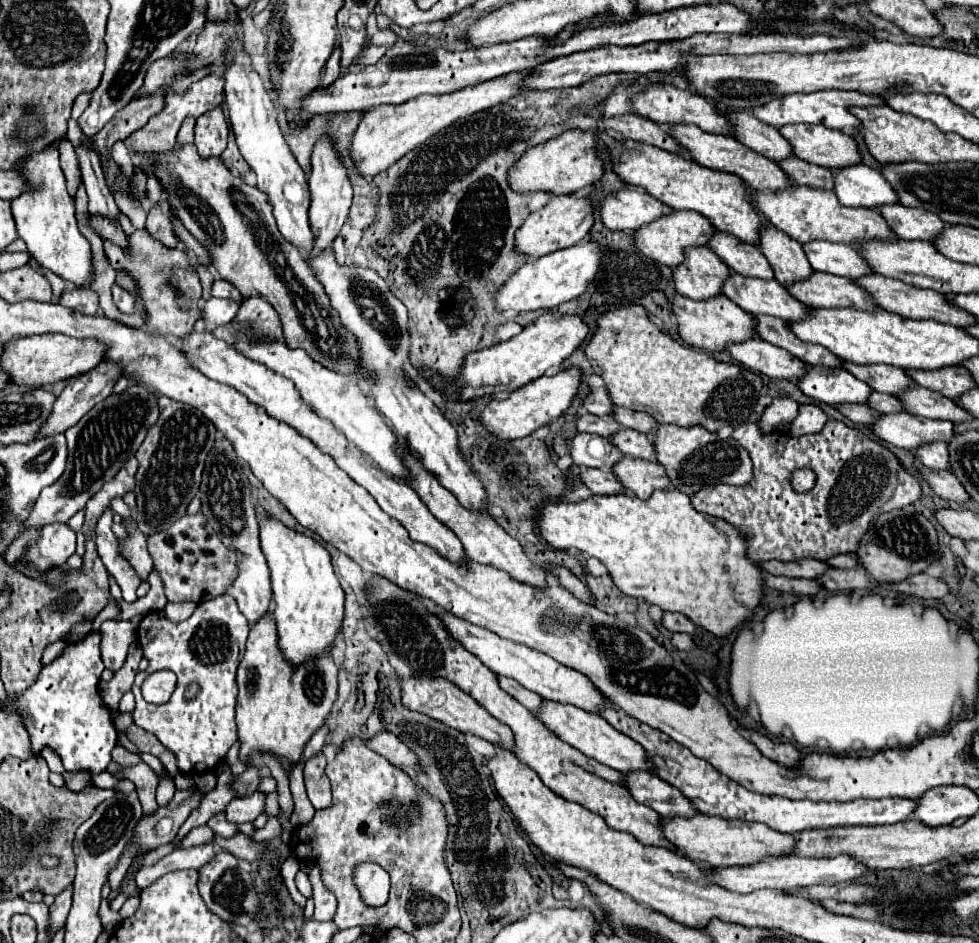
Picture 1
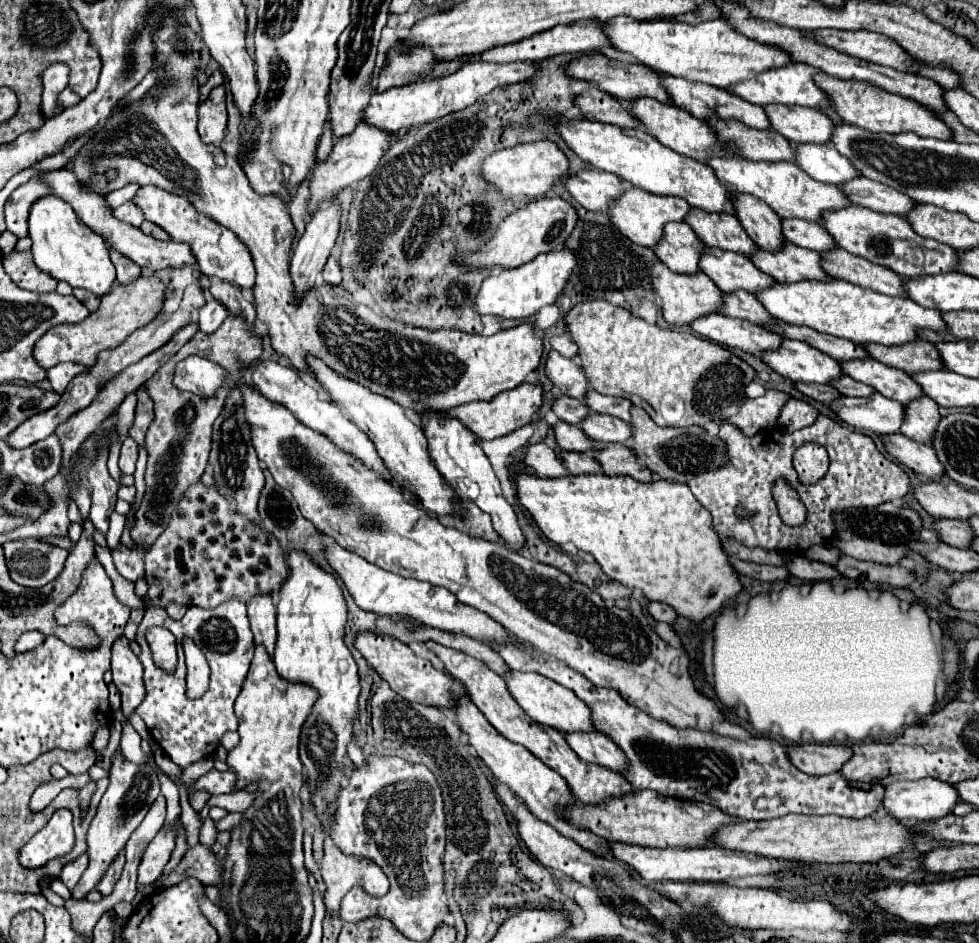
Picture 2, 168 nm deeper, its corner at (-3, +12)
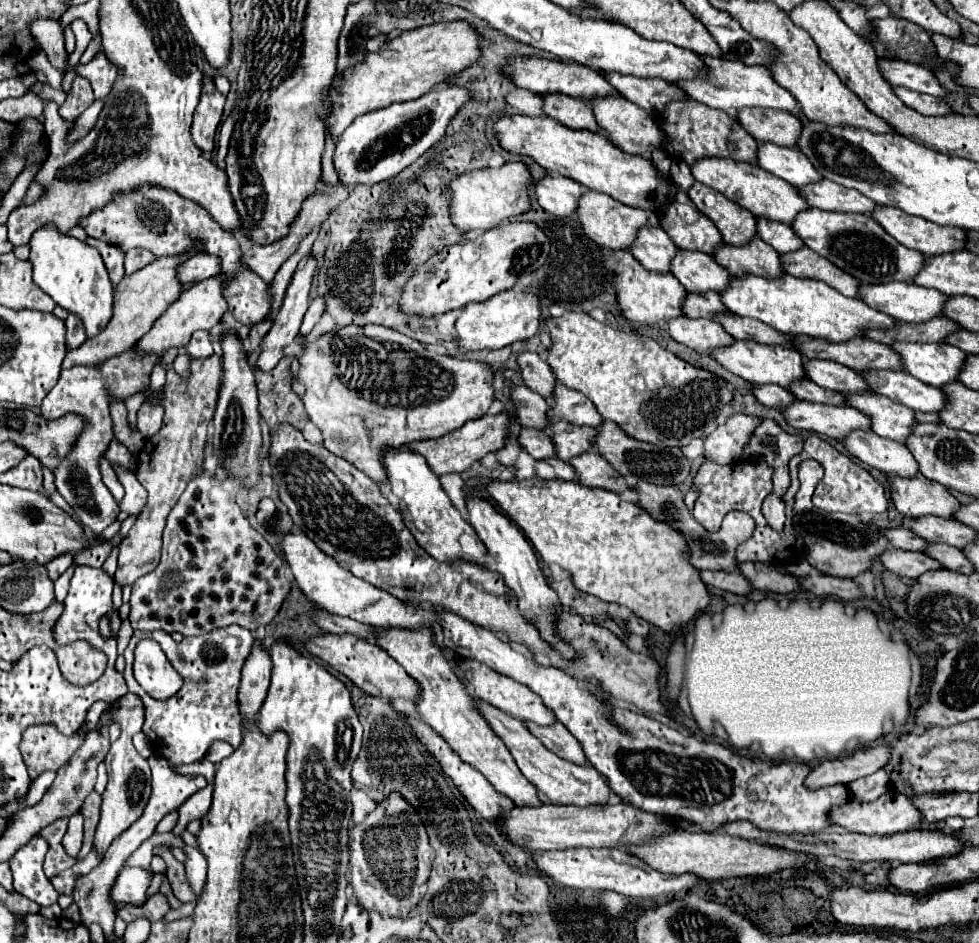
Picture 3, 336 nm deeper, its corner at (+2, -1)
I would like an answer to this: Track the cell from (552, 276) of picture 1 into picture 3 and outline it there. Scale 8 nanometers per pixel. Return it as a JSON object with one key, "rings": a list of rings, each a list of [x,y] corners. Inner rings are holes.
{"rings":[[[504,291],[502,295],[494,295],[484,303],[468,303],[462,309],[462,315],[456,319],[456,335],[460,353],[482,351],[482,349],[502,349],[516,341],[526,341],[538,333],[540,327],[540,305],[536,295],[530,293],[514,293]]]}

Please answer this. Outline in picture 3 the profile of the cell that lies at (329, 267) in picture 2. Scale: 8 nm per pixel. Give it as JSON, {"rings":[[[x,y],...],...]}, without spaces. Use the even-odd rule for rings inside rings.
{"rings":[[[320,297],[312,299],[312,303],[310,303],[306,315],[304,315],[304,321],[302,321],[302,329],[298,333],[298,345],[302,345],[302,337],[306,337],[312,331],[312,327],[320,321],[322,313],[324,313],[324,301]]]}

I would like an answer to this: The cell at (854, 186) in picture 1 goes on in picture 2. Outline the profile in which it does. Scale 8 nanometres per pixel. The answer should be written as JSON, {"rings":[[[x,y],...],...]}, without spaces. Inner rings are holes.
{"rings":[[[797,144],[795,164],[811,178],[835,186],[861,176],[851,160],[839,154],[831,144]]]}

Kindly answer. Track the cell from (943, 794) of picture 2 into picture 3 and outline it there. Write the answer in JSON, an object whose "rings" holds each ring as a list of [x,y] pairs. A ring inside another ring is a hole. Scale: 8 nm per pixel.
{"rings":[[[890,789],[888,793],[884,793],[882,797],[878,797],[872,803],[848,801],[844,805],[832,807],[828,811],[828,819],[836,827],[842,827],[842,829],[852,831],[852,833],[862,833],[862,835],[890,835],[890,833],[900,833],[900,831],[914,829],[922,823],[920,813],[916,811],[916,807],[910,805],[910,799],[904,793],[898,793],[894,789]]]}

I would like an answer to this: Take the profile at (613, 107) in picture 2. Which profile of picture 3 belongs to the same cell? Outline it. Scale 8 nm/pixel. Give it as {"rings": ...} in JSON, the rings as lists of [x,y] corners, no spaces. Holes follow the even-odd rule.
{"rings":[[[550,93],[542,95],[544,99],[544,113],[558,123],[570,127],[570,129],[588,129],[588,131],[600,131],[596,127],[596,119],[592,119],[590,105],[584,99],[570,97],[564,93]]]}

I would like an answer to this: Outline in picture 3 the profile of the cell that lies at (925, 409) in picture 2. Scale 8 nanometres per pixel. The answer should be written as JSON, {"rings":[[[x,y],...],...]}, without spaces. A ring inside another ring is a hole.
{"rings":[[[872,391],[844,395],[844,403],[864,413],[872,421],[872,431],[876,435],[898,443],[904,443],[908,431],[916,423],[914,411],[908,411],[908,407],[900,407],[900,403],[892,403],[892,399],[884,399],[884,395]]]}

